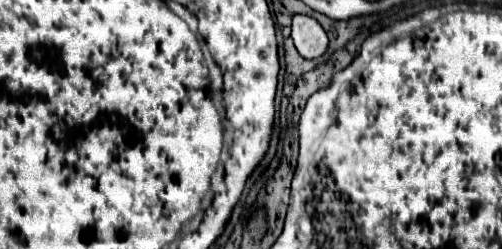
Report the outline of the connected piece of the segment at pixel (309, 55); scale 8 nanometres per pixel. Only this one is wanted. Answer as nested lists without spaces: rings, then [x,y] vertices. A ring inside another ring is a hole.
[[[293,16],[291,38],[295,42],[297,52],[307,60],[323,56],[329,46],[329,38],[325,30],[315,18],[309,18],[309,16]]]

